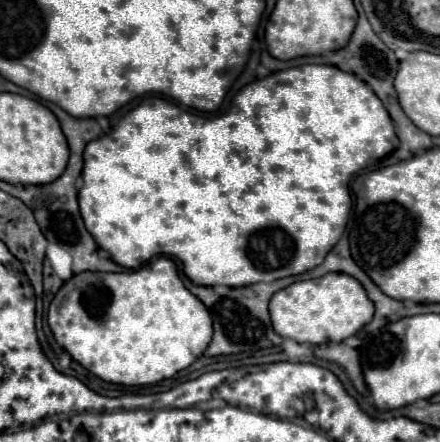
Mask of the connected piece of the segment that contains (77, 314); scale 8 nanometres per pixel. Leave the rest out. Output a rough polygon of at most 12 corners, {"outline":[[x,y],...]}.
{"outline":[[177,265],[73,275],[57,343],[87,371],[151,385],[213,339]]}

